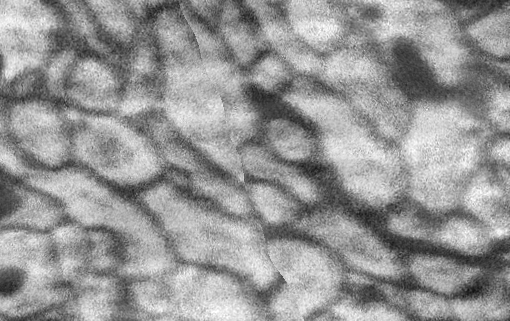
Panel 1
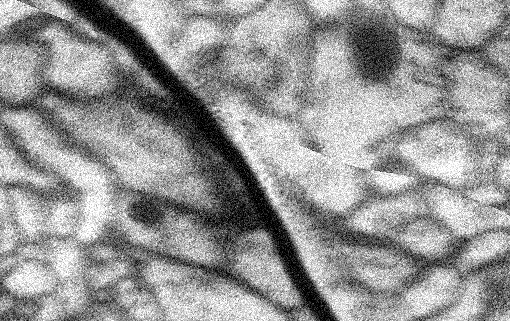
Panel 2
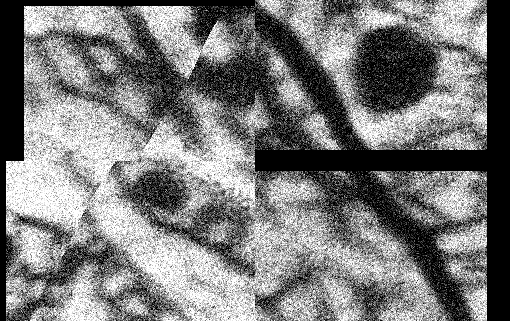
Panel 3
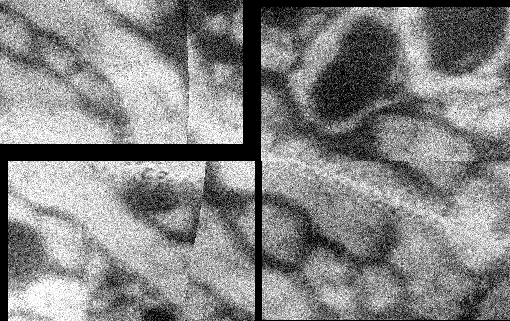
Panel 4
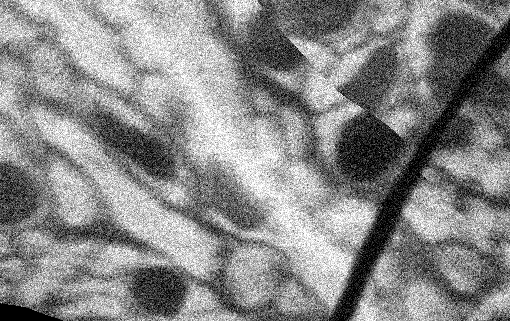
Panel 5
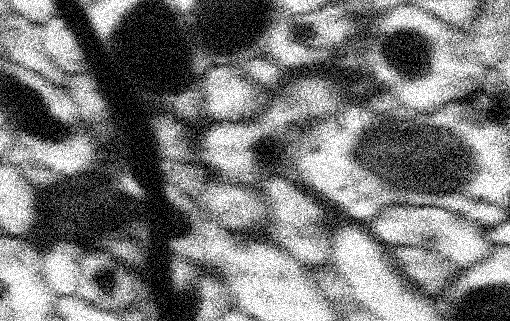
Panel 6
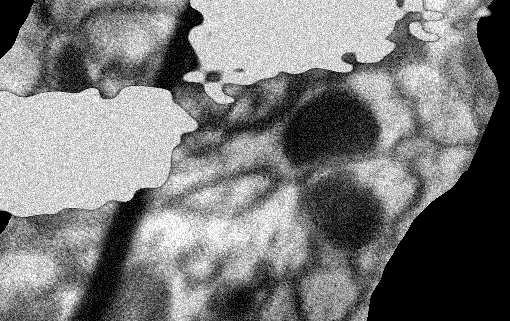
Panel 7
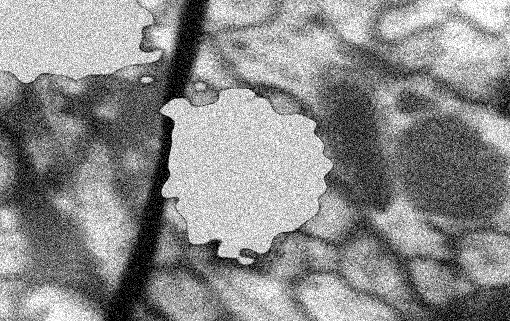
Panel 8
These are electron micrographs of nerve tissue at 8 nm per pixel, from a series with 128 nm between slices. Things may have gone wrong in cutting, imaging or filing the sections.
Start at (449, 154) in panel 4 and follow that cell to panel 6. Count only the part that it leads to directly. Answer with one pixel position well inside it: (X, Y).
(463, 239)

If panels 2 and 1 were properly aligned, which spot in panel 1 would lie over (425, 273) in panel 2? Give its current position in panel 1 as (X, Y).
(466, 277)

